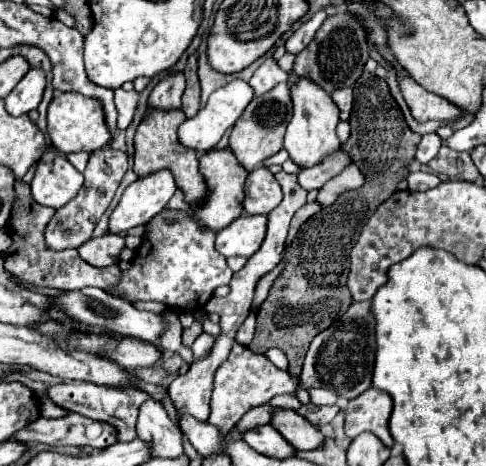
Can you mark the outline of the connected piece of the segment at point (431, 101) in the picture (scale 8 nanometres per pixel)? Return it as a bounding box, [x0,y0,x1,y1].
[399,71,461,121]

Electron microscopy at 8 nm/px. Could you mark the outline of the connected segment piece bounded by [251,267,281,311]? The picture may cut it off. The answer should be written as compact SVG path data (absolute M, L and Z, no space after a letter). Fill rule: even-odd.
M275 267L271 273L267 273L267 275L263 275L259 279L259 283L255 287L255 297L253 297L253 303L251 303L251 311L257 311L261 307L261 303L267 299L267 293L271 289L271 283L279 275L279 271L281 271L281 267Z

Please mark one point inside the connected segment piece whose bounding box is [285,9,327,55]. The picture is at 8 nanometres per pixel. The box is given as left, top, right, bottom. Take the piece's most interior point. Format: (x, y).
(300, 38)

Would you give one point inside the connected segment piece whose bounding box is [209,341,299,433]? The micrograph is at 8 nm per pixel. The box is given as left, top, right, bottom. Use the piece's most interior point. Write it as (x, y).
(245, 379)

